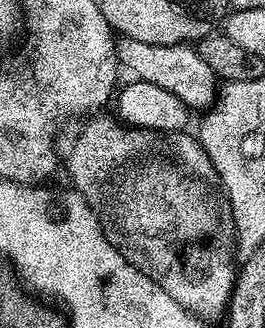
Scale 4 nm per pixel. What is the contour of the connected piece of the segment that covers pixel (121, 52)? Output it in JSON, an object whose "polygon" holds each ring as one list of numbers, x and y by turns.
{"polygon":[[121,38,116,43,117,57,120,65,130,70,134,79,150,81,168,92,173,92,182,104,197,112,208,107,219,93,219,79,211,68,207,68,207,60,199,56,192,45,160,46,159,44,143,44,139,40]]}

